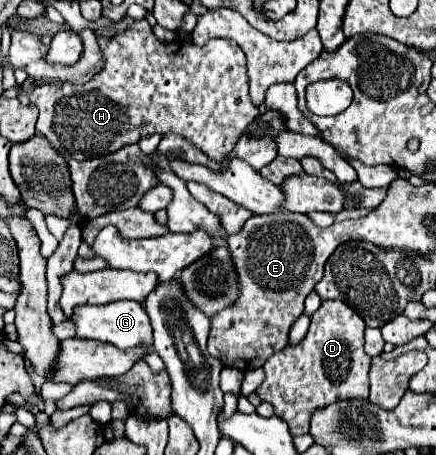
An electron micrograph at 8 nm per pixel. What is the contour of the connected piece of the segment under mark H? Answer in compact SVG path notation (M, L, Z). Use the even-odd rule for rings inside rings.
M141 19L141 21L133 21L133 25L129 27L123 33L115 35L113 39L101 39L99 45L103 47L103 55L105 55L105 69L91 81L91 83L85 83L85 85L67 85L67 83L43 83L43 85L37 85L33 91L31 91L31 97L29 101L33 105L37 105L39 109L39 119L37 119L37 131L51 143L51 147L63 155L65 159L77 159L77 161L85 161L85 159L91 159L91 157L99 157L99 155L107 155L107 153L113 153L117 151L119 147L125 147L125 145L131 145L131 143L139 143L143 137L149 137L153 133L161 133L165 135L167 131L175 131L177 135L185 137L187 141L195 143L207 157L219 161L223 159L237 143L239 135L243 135L245 127L251 125L251 121L259 115L259 109L251 103L249 99L249 91L247 91L247 67L245 67L245 55L241 51L241 47L233 41L233 39L211 39L207 41L203 47L197 47L193 45L191 41L171 41L169 45L159 41L151 29L151 25Z

